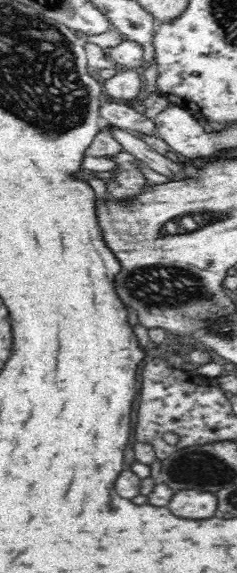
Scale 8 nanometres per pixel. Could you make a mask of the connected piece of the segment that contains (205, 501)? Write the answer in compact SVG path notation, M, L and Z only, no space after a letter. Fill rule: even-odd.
M198 490L175 491L175 498L169 504L169 510L175 516L191 518L191 520L205 520L213 518L217 512L217 496L211 492L199 492Z

